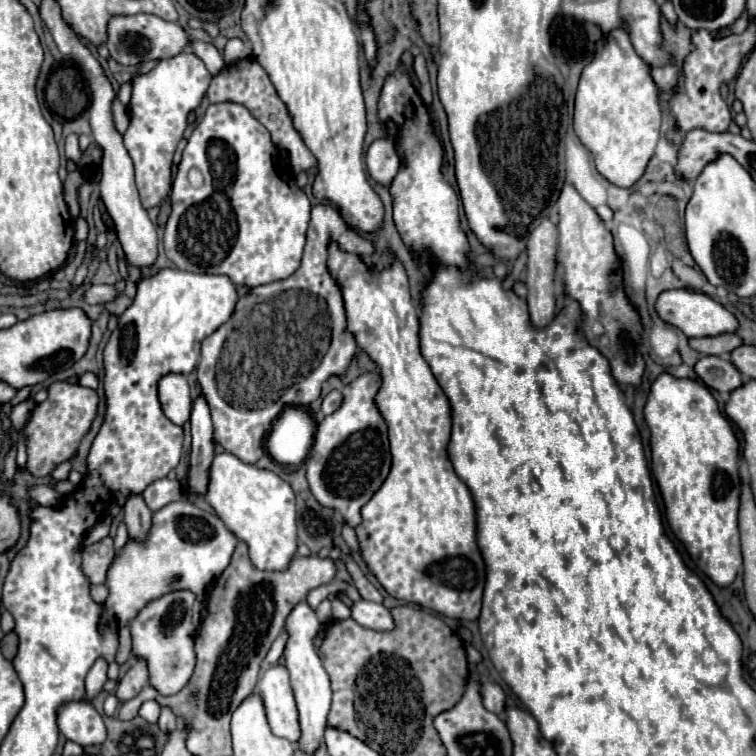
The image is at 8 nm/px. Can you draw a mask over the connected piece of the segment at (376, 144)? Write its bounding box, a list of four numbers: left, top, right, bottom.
[366,138,400,186]

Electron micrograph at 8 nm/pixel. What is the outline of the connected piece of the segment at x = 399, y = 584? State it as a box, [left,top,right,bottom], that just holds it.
[328,244,486,620]

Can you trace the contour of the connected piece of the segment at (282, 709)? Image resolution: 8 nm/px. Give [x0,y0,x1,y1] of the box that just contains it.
[256,664,300,742]

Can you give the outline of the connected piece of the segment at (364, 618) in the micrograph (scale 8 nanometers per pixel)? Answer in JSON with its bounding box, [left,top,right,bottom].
[352,600,396,632]

